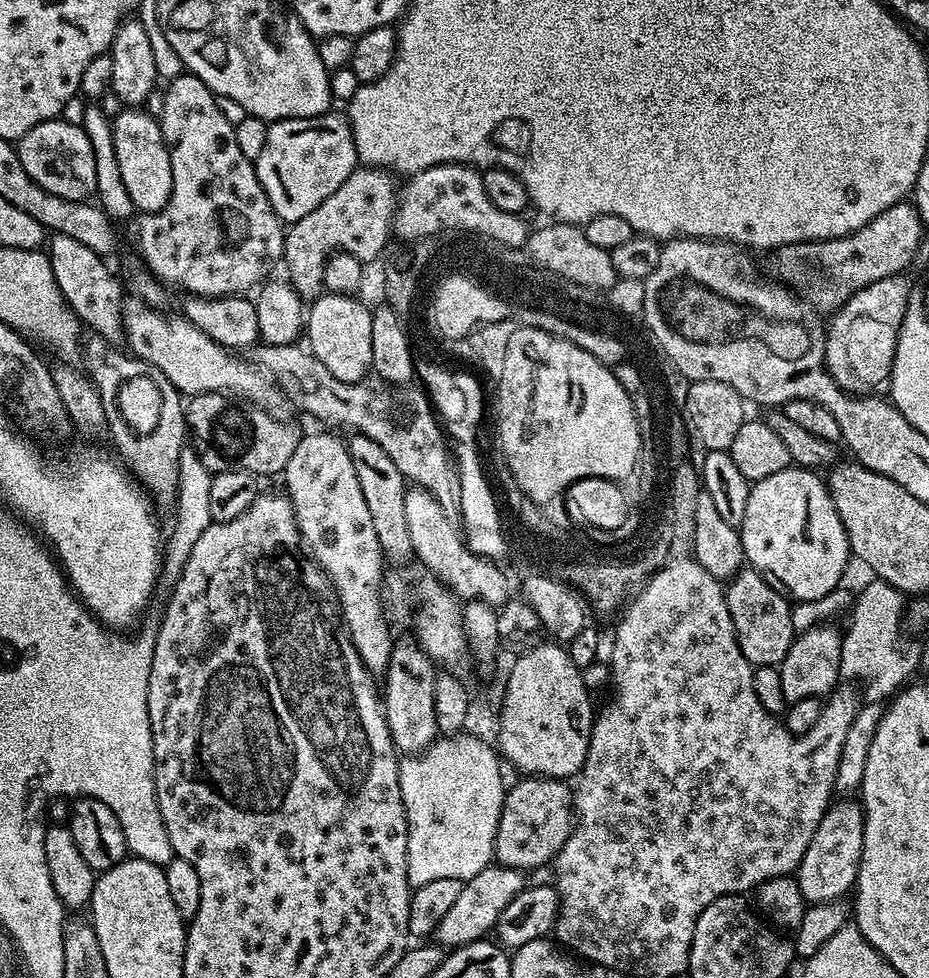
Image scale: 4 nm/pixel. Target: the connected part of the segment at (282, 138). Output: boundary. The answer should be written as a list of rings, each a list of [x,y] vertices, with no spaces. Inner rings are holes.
[[[329,110],[314,118],[269,123],[266,146],[262,146],[262,154],[258,154],[254,163],[258,182],[262,182],[262,190],[266,190],[266,198],[280,221],[306,218],[310,210],[326,202],[326,198],[330,198],[330,194],[334,194],[358,167],[347,115],[340,113],[339,116],[336,110]]]

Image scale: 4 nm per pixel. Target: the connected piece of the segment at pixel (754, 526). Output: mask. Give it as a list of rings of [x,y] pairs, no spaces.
[[[790,466],[770,478],[755,481],[748,489],[746,514],[739,524],[742,550],[745,561],[764,576],[764,580],[774,590],[793,601],[812,600],[830,594],[841,587],[844,567],[850,561],[847,532],[842,518],[835,509],[827,483],[820,480],[815,471],[799,466]]]

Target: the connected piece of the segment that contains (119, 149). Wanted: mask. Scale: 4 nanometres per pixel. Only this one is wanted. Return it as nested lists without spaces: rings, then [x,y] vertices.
[[[128,106],[117,113],[112,120],[114,134],[114,154],[118,154],[118,171],[122,173],[122,183],[126,186],[126,194],[130,194],[130,202],[137,213],[160,212],[162,206],[170,198],[172,189],[172,171],[170,170],[170,154],[168,144],[160,129],[160,121],[140,106]]]

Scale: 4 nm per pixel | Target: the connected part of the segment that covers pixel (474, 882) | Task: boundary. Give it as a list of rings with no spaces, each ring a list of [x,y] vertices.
[[[489,866],[482,869],[474,878],[464,881],[462,895],[454,901],[454,906],[438,922],[434,933],[435,943],[451,950],[459,948],[462,944],[473,944],[476,940],[483,940],[497,927],[499,915],[506,906],[513,902],[518,894],[526,887],[525,873],[516,868],[501,868]]]

